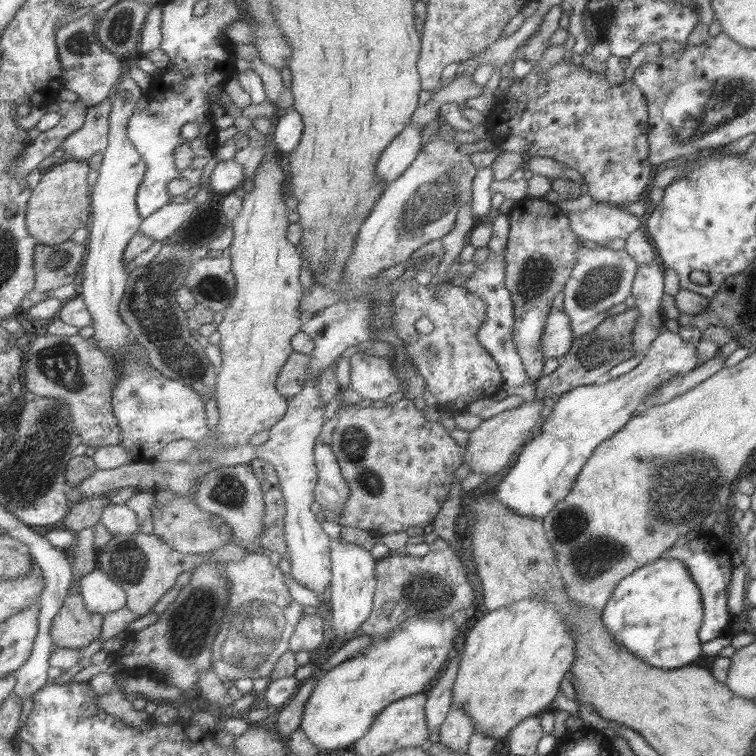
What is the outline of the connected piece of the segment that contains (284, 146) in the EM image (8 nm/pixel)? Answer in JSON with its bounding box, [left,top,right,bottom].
[272,108,305,153]

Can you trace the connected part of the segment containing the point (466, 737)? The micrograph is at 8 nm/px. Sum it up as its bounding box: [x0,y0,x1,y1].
[439,708,475,753]

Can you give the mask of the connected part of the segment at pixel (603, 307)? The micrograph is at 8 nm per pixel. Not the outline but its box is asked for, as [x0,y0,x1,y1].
[562,244,638,338]

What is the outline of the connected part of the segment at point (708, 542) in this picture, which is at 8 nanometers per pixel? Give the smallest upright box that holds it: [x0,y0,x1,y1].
[663,533,736,642]

